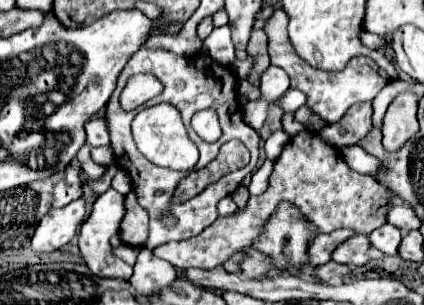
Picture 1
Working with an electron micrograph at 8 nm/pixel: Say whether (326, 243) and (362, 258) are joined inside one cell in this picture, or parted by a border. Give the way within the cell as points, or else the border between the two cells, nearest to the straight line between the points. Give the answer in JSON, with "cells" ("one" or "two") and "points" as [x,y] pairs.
{"cells":"two","points":[[332,255],[332,252],[336,250],[336,248],[342,242],[344,242],[344,240],[347,240],[348,238],[355,236],[355,234]]}

